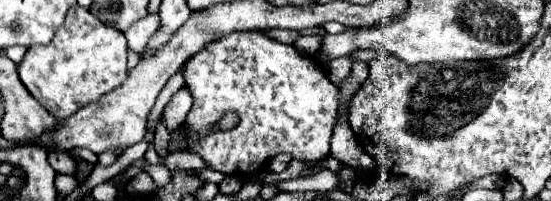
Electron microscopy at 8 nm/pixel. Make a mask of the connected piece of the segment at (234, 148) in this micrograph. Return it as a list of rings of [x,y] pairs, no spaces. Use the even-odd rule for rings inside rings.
[[[239,30],[205,44],[183,64],[181,70],[185,76],[185,88],[189,88],[193,96],[193,106],[185,120],[191,136],[197,138],[191,152],[199,154],[209,168],[223,174],[255,174],[269,158],[281,152],[307,162],[329,156],[329,140],[339,108],[339,88],[329,82],[321,62],[301,54],[295,46],[269,38],[265,30]],[[225,112],[239,114],[239,124],[231,130],[213,132],[213,124],[219,122]]]

